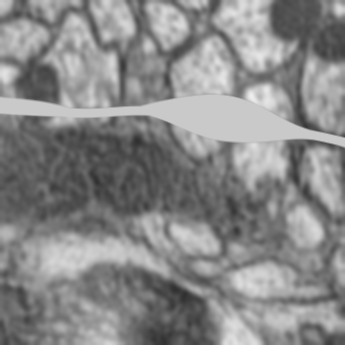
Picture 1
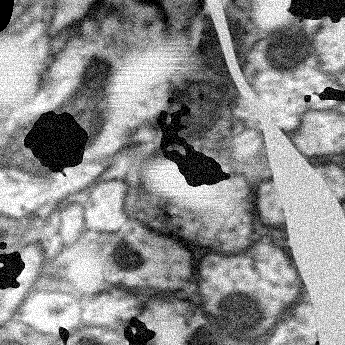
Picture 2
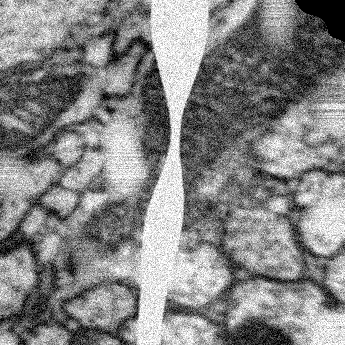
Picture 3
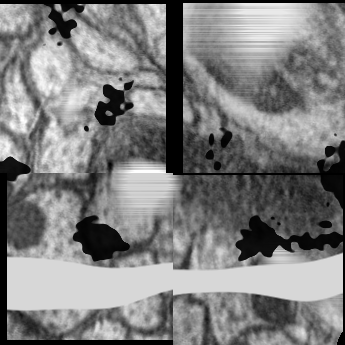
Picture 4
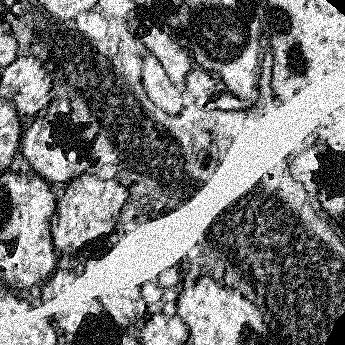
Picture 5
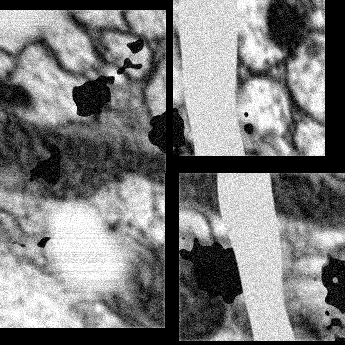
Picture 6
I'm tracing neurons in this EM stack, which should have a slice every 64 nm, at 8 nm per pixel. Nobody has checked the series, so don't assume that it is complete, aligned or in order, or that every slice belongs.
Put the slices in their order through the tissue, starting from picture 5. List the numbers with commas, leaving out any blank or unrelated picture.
5, 6, 3, 1, 4, 2

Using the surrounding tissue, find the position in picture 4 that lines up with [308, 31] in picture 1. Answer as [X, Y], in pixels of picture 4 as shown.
[13, 202]

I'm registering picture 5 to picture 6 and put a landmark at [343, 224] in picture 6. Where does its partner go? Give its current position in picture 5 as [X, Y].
[73, 33]

